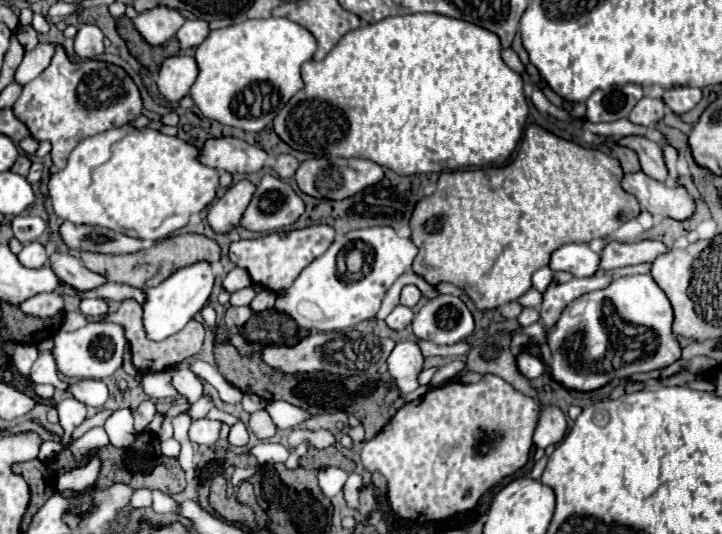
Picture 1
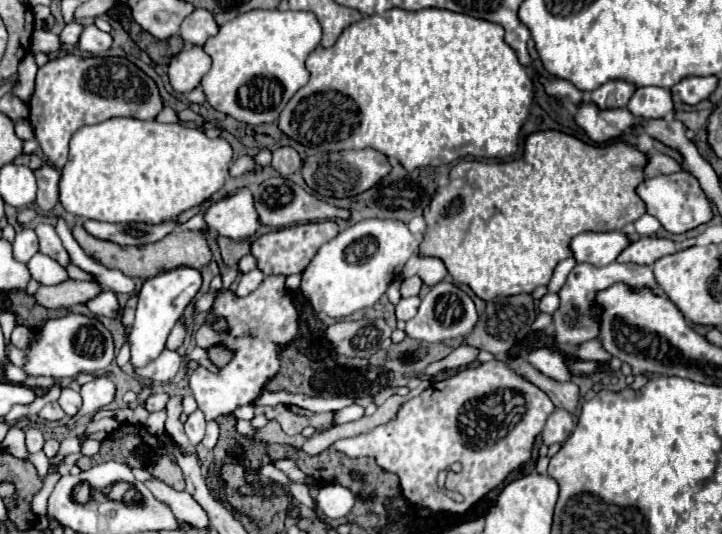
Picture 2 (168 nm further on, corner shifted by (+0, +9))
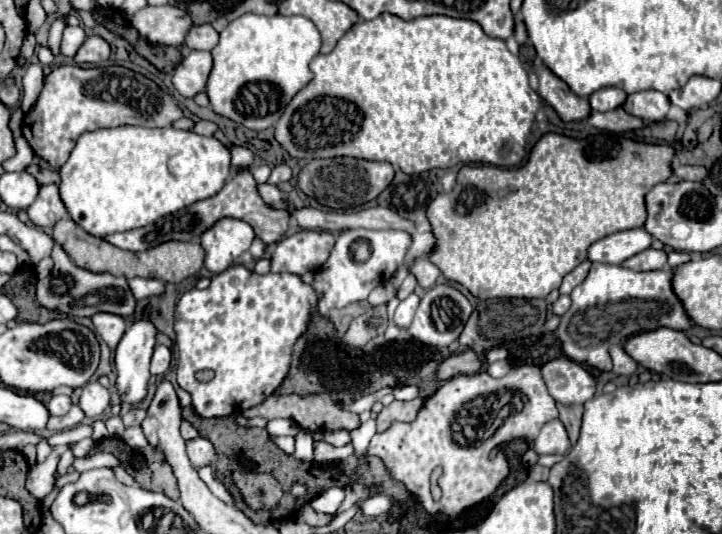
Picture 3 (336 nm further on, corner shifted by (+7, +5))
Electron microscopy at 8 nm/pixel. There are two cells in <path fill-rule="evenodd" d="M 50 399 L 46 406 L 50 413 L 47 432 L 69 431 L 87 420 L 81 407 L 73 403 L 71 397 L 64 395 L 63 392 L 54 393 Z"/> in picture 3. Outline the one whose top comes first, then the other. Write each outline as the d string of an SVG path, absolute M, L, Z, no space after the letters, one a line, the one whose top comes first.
M54 393L54 395L50 398L49 403L47 404L47 408L49 410L50 415L52 416L63 416L67 414L72 407L71 397L64 395L64 393Z
M74 403L67 414L63 416L50 415L47 432L61 433L62 431L69 431L77 427L77 425L81 425L85 420L87 418L83 410L77 403Z

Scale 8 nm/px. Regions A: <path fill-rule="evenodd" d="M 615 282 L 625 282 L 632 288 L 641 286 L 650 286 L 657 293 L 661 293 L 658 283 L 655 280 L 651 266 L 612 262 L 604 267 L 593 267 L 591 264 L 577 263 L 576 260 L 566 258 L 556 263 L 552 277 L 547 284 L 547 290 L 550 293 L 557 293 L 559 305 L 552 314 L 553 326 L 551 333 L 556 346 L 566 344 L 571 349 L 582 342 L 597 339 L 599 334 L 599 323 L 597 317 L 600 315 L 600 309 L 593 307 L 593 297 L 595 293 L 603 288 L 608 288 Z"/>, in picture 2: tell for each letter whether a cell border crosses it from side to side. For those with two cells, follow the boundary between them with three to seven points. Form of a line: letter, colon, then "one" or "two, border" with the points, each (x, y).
A: two, border (576, 262), (568, 272), (557, 293)

